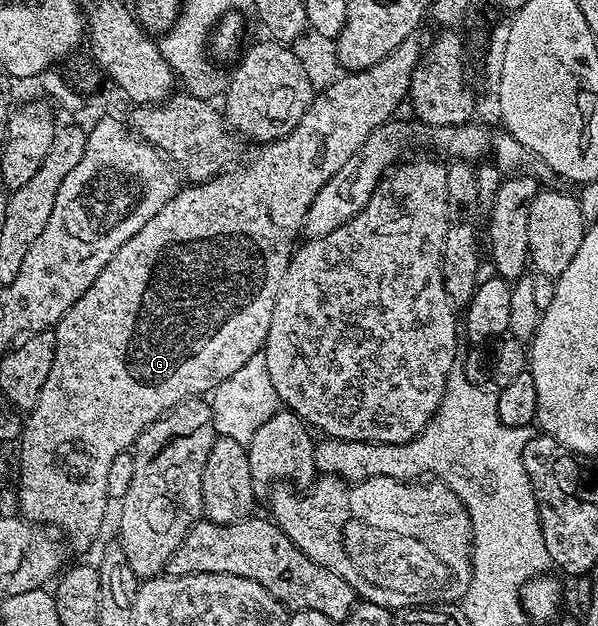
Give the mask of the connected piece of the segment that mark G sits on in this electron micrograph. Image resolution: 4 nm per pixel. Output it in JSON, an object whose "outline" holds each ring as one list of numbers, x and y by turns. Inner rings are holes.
{"outline":[[420,33,407,36,407,40,403,40,403,44,399,44,399,48,395,48,386,58,379,60,379,64,366,70,342,73,325,90,314,93,313,103,307,108,297,127,287,136,264,143,258,149,261,151,246,166,238,165,205,182,186,185,186,190,185,187,178,189,177,195,163,204,163,208,159,208,159,212,155,212,155,216,151,216,151,220,147,220,147,224,143,224,143,228,139,228,139,232,135,232,135,236,131,236,131,240,127,240,127,244,123,244,123,248,119,248,115,256,111,256,107,268,103,268,103,272,95,276,95,284,91,284,91,288,87,288,87,292,83,292,83,296,79,296,79,300,75,300,70,310,57,321,55,364,51,364,51,373,43,384,43,392,39,392,39,400,24,419,19,439,21,487,17,490,17,498,21,501,20,513,28,521,54,531,62,530,75,549,87,549,96,540,97,533,105,522,105,513,111,505,107,492,107,472,115,456,126,453,137,441,143,428,150,426,155,419,163,417,167,411,188,398,208,395,219,383,227,380,227,376,239,372,239,368,243,368,243,364,247,364,251,356,264,351,267,332,271,328,271,312,275,312,275,296,279,296,279,284,283,284,289,259,305,229,307,208,311,208,311,200,319,196,319,188,323,188,323,184,327,184,327,180,331,180,331,176,335,176,335,172,339,172,339,168,343,168,343,164,347,164,347,160,355,156,355,152,361,147,363,140,371,136,373,129,390,121,396,115,393,113,396,112,397,105,408,99,411,76,427,49,426,43,421,43,421,37]]}

